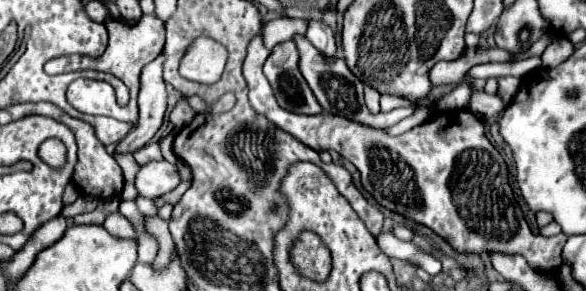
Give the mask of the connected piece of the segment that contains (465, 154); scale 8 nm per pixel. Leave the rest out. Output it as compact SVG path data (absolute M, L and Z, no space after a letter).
M262 31L252 37L248 43L248 53L242 65L242 75L248 83L250 89L250 101L252 107L266 115L276 127L282 127L290 135L294 135L298 141L304 145L312 147L314 151L338 151L344 159L350 159L350 163L360 171L362 175L362 185L364 189L382 205L388 207L404 217L410 217L426 227L430 227L434 233L444 237L454 249L462 253L490 253L490 251L500 251L500 253L518 253L522 255L528 265L536 271L556 271L562 265L562 247L566 243L566 235L558 233L554 237L544 237L544 235L534 235L522 215L520 205L516 203L510 183L508 183L508 171L502 155L498 149L490 143L486 135L486 121L478 115L474 115L470 109L458 109L458 111L442 111L436 113L430 121L398 135L392 137L382 129L366 127L358 121L340 117L340 115L330 115L322 111L320 115L298 115L290 113L282 107L278 107L274 99L274 91L268 83L268 79L262 73L264 59L270 55L270 51L262 43Z

